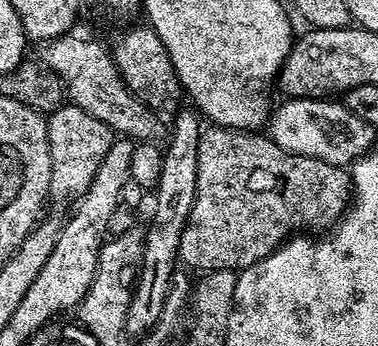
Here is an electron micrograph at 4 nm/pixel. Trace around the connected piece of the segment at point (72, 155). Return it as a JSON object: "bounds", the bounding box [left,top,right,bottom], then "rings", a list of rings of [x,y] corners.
{"bounds":[47,104,114,202],"rings":[[[61,104],[48,115],[47,136],[51,156],[49,198],[57,202],[65,202],[68,198],[77,200],[87,192],[96,172],[99,171],[103,158],[114,142],[114,131],[110,130],[107,124],[103,124],[103,120],[95,120],[95,116],[83,112],[83,108]]]}

